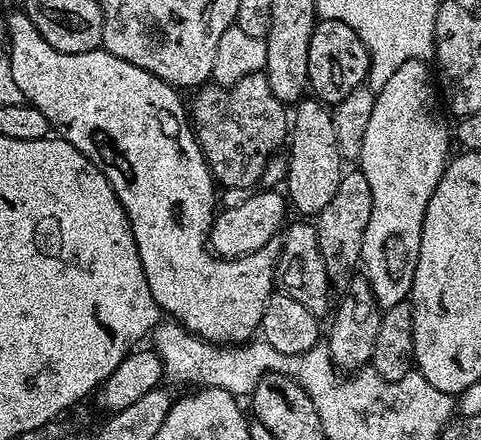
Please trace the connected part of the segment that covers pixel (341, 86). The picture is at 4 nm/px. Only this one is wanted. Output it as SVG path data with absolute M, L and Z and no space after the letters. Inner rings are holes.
M319 19L316 22L313 37L309 37L309 77L307 78L314 98L324 105L334 105L345 101L345 97L349 97L349 93L353 93L353 89L367 83L367 74L370 71L371 52L363 44L361 37L357 37L357 33L353 29L349 29L349 25L345 25L345 21Z

